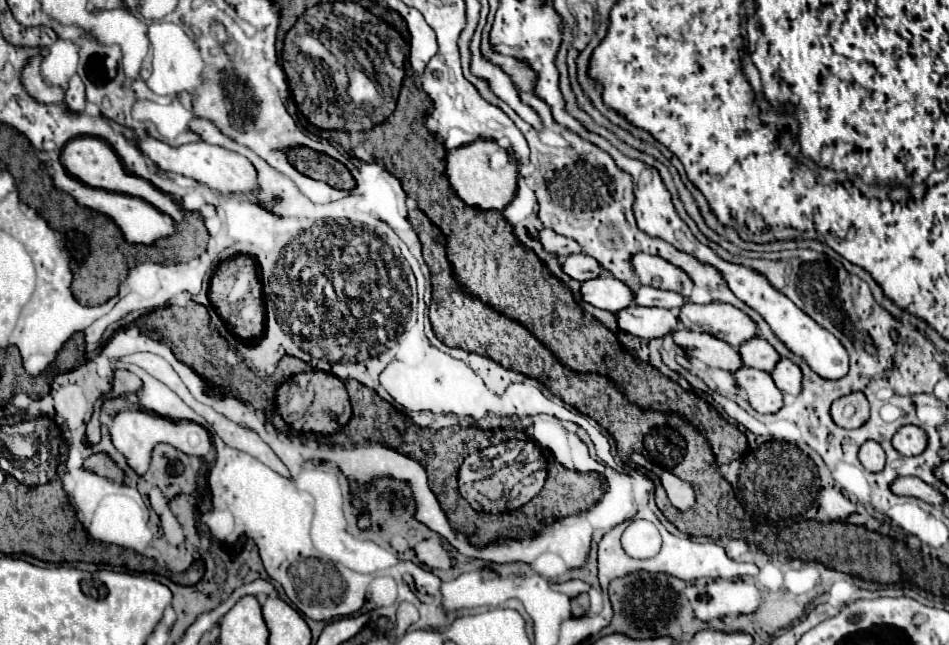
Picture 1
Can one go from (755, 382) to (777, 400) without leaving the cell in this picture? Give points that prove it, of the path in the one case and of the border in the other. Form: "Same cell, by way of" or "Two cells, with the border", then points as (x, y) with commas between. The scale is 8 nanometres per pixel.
Same cell, by way of (766, 390)

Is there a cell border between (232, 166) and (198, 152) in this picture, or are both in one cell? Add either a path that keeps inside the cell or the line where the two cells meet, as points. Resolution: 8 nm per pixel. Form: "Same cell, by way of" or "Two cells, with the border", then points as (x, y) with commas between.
Same cell, by way of (217, 154)

